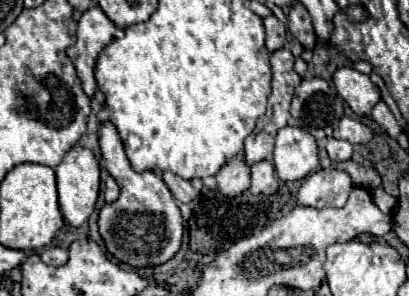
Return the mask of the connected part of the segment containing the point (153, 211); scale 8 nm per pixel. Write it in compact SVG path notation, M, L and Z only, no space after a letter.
M105 122L99 130L103 166L121 188L121 196L99 212L99 234L107 252L131 268L153 268L169 262L183 240L183 218L167 184L153 172L135 172L125 156L117 128Z

